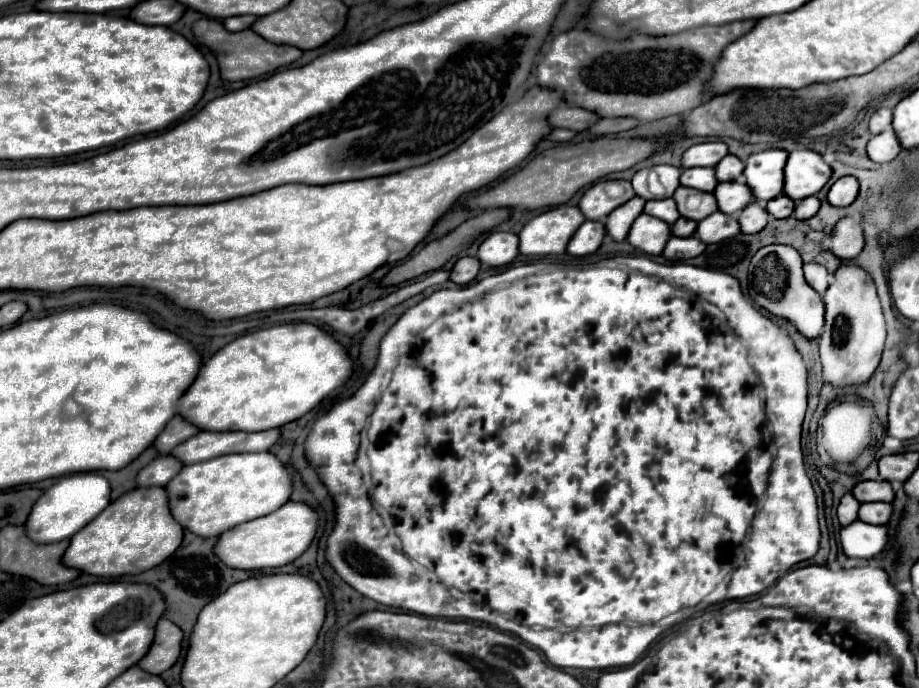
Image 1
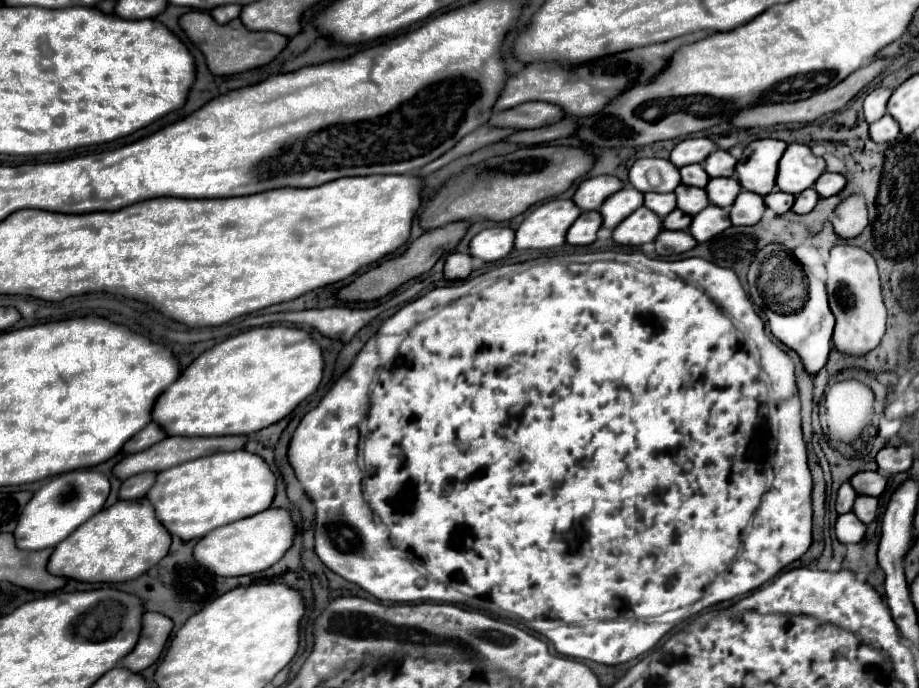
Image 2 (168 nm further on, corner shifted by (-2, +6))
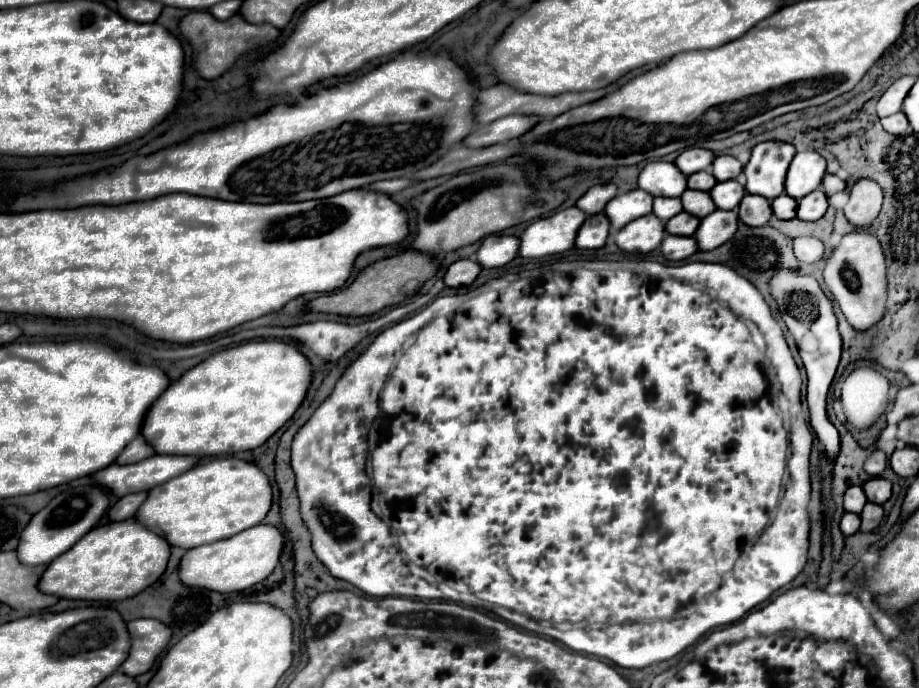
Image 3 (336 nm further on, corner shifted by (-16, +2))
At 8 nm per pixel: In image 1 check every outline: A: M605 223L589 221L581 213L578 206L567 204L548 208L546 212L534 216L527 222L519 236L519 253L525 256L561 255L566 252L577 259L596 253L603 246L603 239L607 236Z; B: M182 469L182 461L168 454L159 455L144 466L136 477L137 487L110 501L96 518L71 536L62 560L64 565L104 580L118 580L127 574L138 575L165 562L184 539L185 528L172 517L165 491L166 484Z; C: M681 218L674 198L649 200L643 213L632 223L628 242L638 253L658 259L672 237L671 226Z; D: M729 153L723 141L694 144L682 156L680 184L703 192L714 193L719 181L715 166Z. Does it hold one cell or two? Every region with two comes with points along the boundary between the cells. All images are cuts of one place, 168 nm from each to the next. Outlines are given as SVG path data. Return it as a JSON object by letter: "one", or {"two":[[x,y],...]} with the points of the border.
{"A":{"two":[[586,220],[571,236],[566,247],[567,251]]},"B":{"two":[[137,487],[149,487],[151,485],[161,485],[164,487]]},"C":{"two":[[642,213],[659,217],[670,226]]},"D":{"two":[[714,168],[711,166],[695,166],[685,167],[682,170]]}}

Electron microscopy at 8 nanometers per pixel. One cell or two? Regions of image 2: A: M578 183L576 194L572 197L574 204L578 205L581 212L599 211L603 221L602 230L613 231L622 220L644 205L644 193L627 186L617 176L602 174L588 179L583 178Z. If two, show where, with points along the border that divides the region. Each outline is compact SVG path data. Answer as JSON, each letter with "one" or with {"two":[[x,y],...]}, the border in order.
{"A":{"two":[[626,186],[615,191],[599,207],[599,210]]}}

